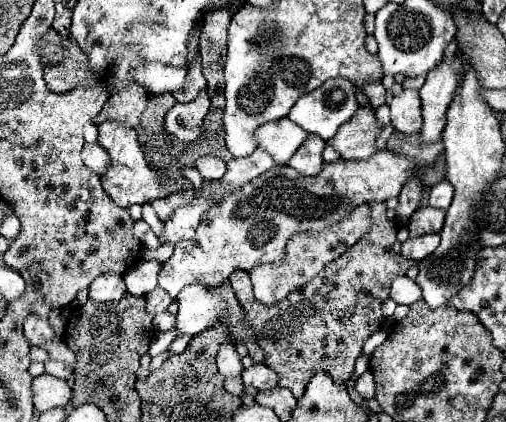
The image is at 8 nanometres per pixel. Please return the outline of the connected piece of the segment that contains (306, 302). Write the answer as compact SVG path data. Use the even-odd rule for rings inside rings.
M373 202L371 204L371 230L351 248L351 254L343 254L333 264L327 264L325 270L313 278L305 288L289 294L285 300L273 304L273 306L263 306L255 300L251 292L251 280L245 270L237 270L229 276L229 282L235 290L235 296L239 304L245 310L245 324L251 328L255 342L261 346L265 352L265 364L273 368L279 374L279 386L289 388L295 398L299 398L313 376L315 370L327 372L333 380L345 384L355 368L355 360L363 350L363 342L381 328L383 324L383 302L389 298L389 288L391 282L397 276L403 276L415 262L403 258L401 254L393 252L393 244L397 240L397 222L389 220L385 216L385 204L383 202Z

